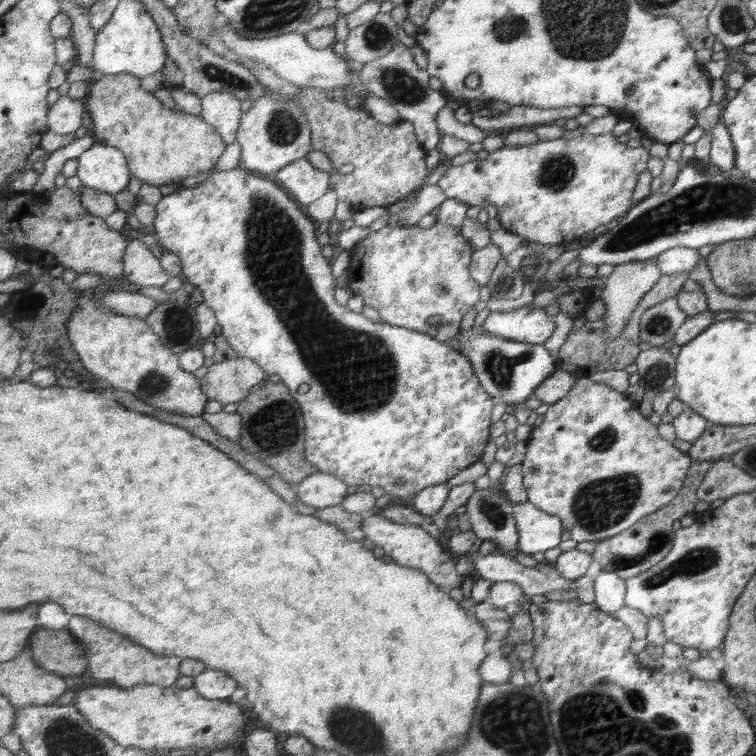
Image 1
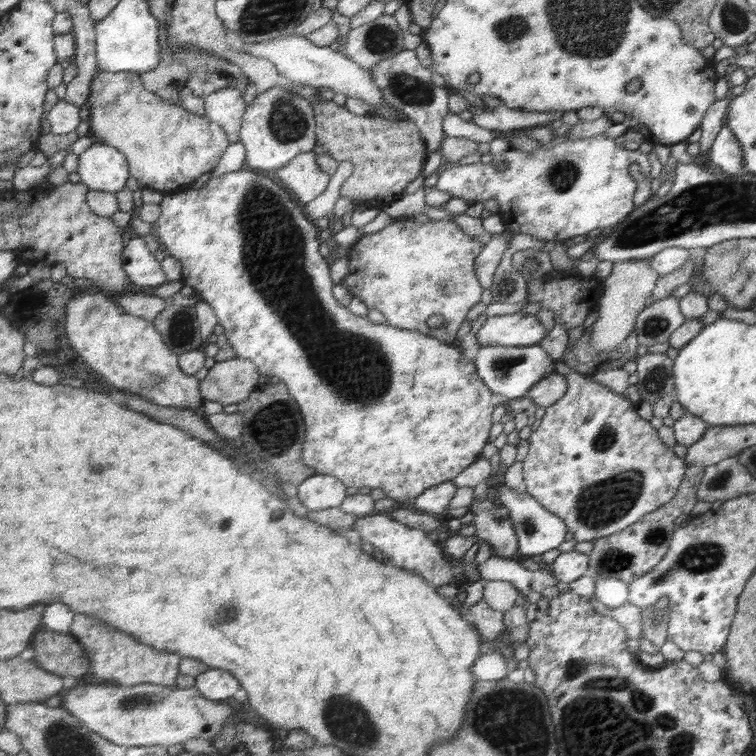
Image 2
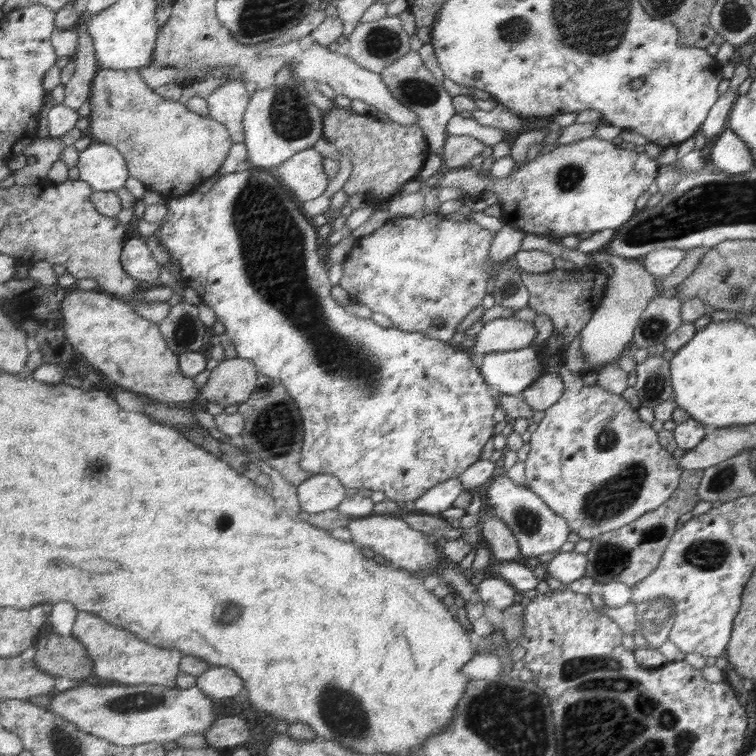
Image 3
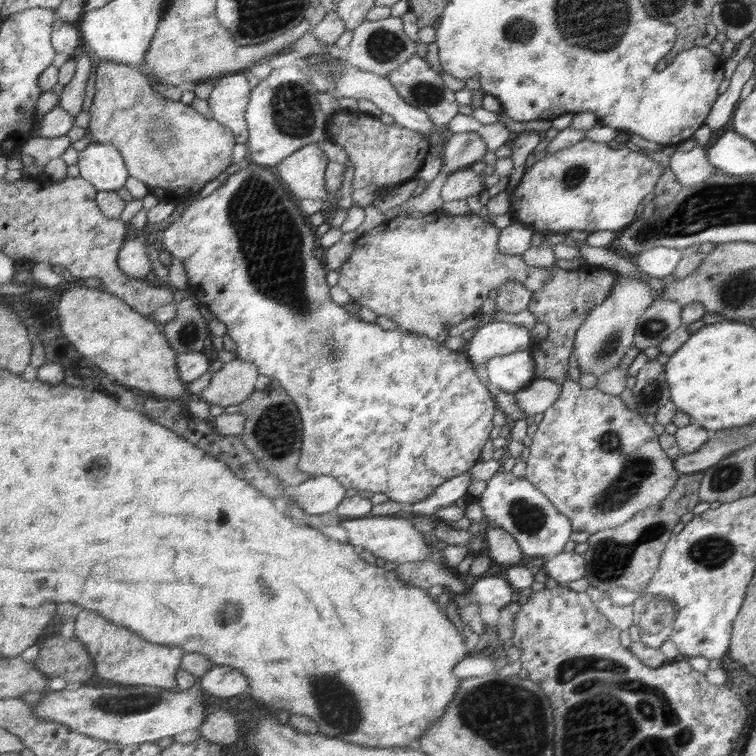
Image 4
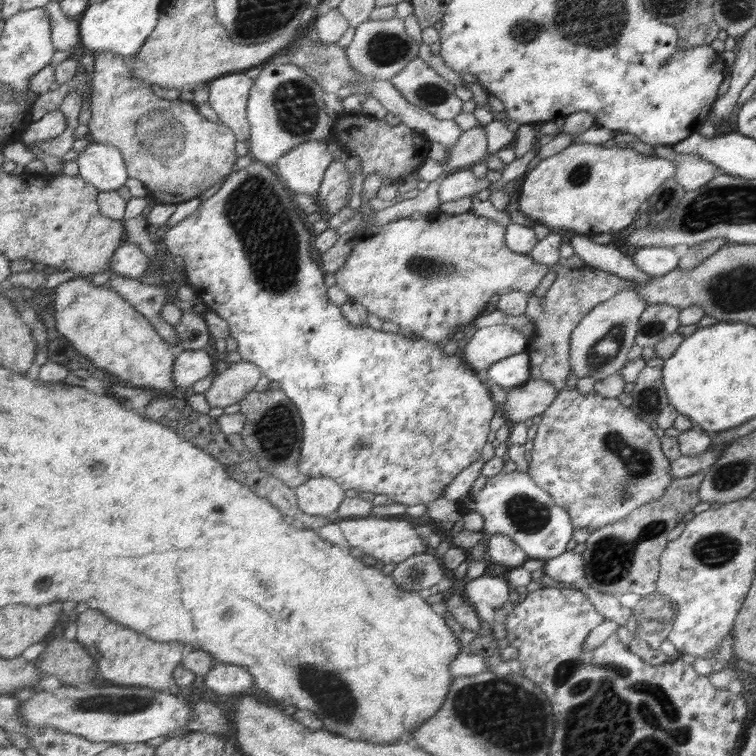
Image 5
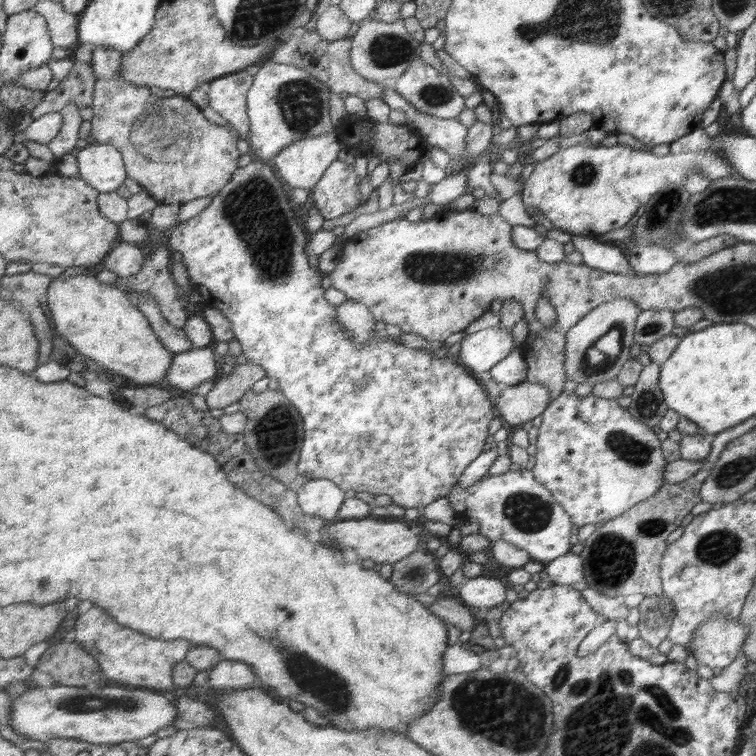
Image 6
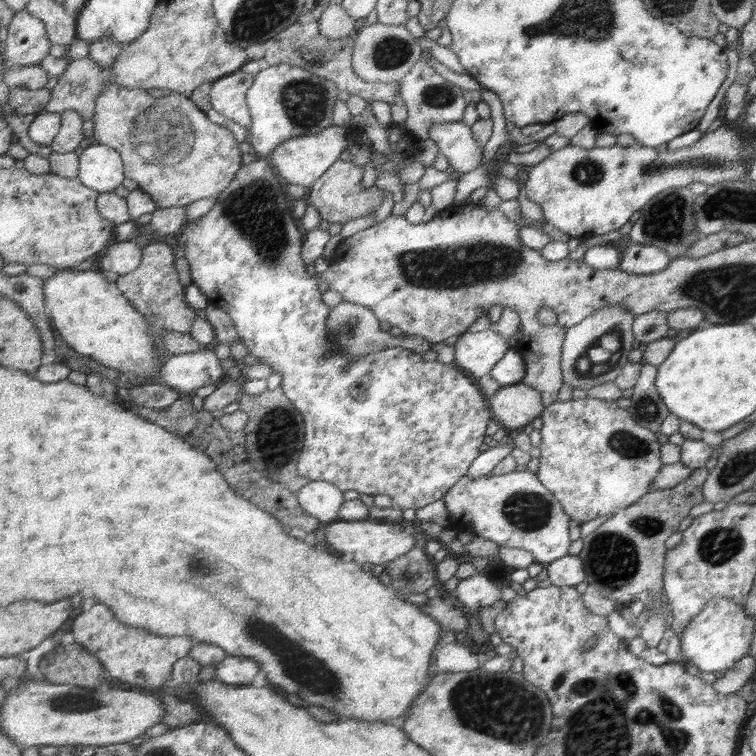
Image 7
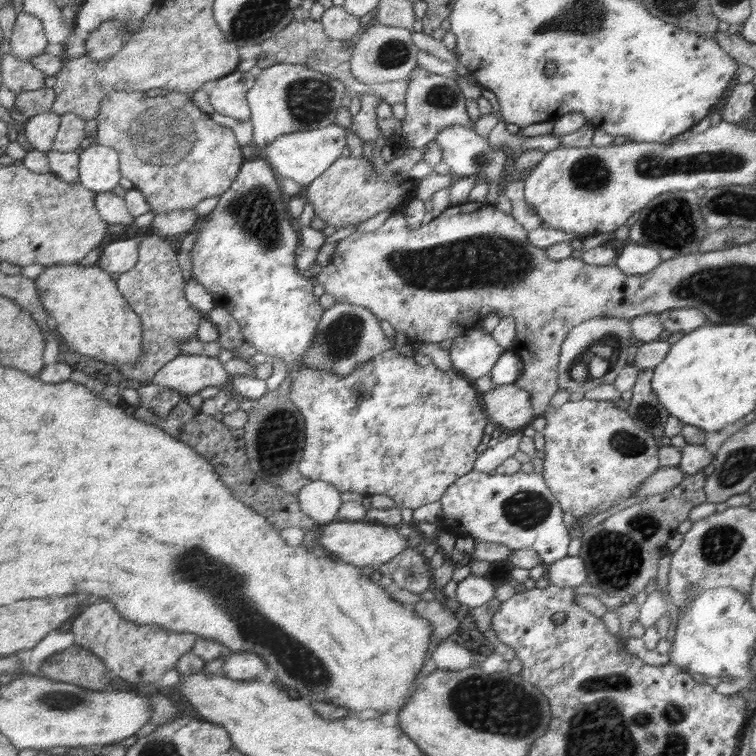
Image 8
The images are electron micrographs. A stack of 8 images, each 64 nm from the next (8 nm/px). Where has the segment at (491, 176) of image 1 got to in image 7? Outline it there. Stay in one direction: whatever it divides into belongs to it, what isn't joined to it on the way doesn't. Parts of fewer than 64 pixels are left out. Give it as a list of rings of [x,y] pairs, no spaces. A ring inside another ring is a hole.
[[[725,124],[720,128],[705,132],[697,144],[682,148],[677,152],[654,152],[655,148],[650,146],[612,146],[612,148],[598,148],[595,146],[591,150],[585,150],[580,146],[566,146],[561,150],[552,152],[542,162],[530,166],[529,174],[525,181],[526,198],[530,202],[536,202],[542,212],[546,222],[551,228],[556,227],[568,233],[572,237],[585,238],[600,236],[612,230],[622,228],[630,216],[642,208],[646,202],[663,190],[672,187],[687,187],[690,183],[702,182],[706,186],[712,186],[722,181],[745,180],[748,176],[748,156],[745,152],[753,146],[754,138],[742,138],[734,129],[730,129]]]

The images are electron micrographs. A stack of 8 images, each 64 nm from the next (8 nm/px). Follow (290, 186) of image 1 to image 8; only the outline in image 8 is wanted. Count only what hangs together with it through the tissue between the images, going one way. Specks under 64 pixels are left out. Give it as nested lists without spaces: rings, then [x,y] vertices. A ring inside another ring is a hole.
[[[332,124],[324,128],[314,130],[304,130],[303,132],[292,132],[276,138],[272,146],[268,146],[266,160],[272,162],[282,178],[290,178],[303,186],[310,185],[316,178],[322,176],[327,169],[330,169],[338,156],[342,154],[346,146],[346,129],[340,128],[340,125]]]

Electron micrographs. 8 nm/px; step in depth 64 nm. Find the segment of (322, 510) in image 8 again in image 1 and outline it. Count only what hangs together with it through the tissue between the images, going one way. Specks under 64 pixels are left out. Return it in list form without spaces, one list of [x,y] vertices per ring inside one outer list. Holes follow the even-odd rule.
[[[318,471],[298,483],[291,493],[304,504],[319,509],[340,505],[348,492],[346,488],[347,485],[333,474]]]

